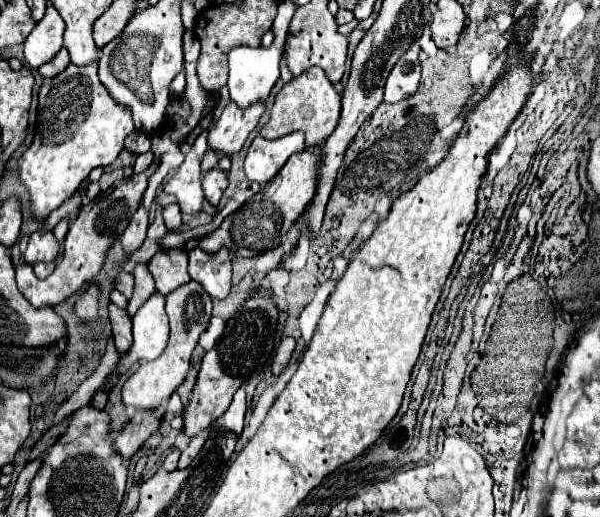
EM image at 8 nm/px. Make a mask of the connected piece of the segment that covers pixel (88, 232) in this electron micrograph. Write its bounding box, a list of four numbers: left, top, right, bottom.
[16,164,156,308]

